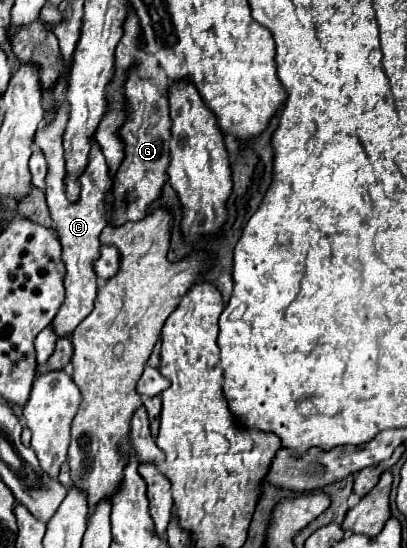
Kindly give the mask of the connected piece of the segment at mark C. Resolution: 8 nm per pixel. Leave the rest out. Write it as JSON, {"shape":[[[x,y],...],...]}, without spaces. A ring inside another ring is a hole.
{"shape":[[[66,76],[62,80],[58,80],[56,88],[54,88],[54,100],[58,100],[58,112],[54,116],[54,120],[42,128],[38,128],[34,142],[36,146],[44,152],[46,162],[48,162],[48,178],[46,178],[46,200],[48,200],[48,210],[50,210],[50,218],[54,220],[54,228],[58,234],[58,240],[62,244],[62,264],[64,264],[64,288],[66,288],[66,302],[64,306],[58,310],[56,318],[52,320],[50,328],[54,330],[54,334],[58,338],[62,336],[72,336],[74,328],[92,312],[92,304],[98,292],[98,284],[96,284],[96,274],[92,270],[92,262],[98,256],[100,250],[100,232],[106,228],[106,194],[112,188],[112,178],[108,172],[108,164],[104,160],[104,154],[100,150],[98,144],[94,144],[92,152],[90,152],[90,162],[88,168],[84,170],[84,174],[80,176],[80,184],[82,184],[82,194],[80,200],[76,204],[72,204],[66,194],[64,194],[64,148],[62,148],[62,134],[66,128]]]}

